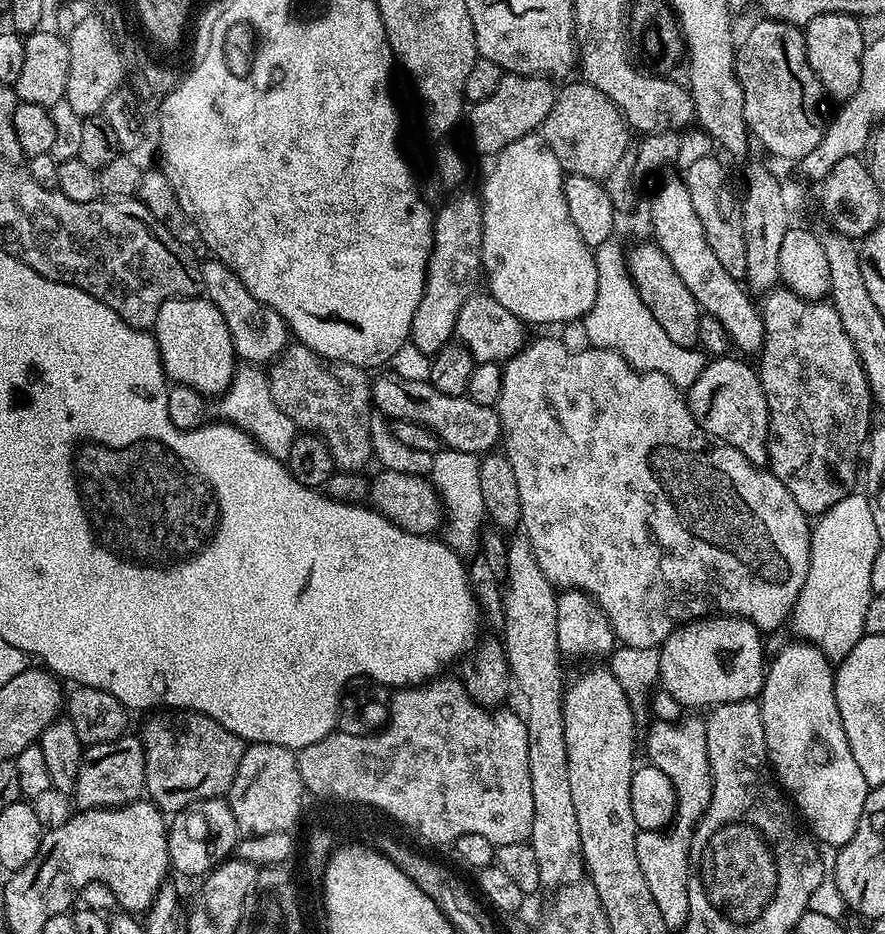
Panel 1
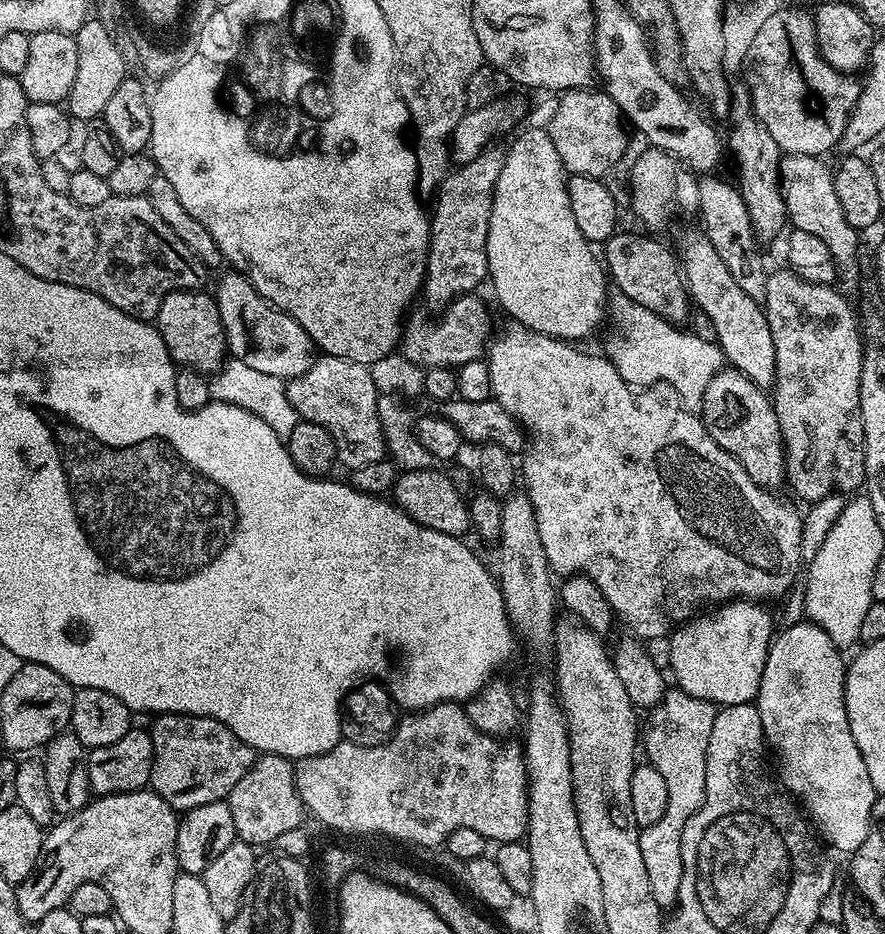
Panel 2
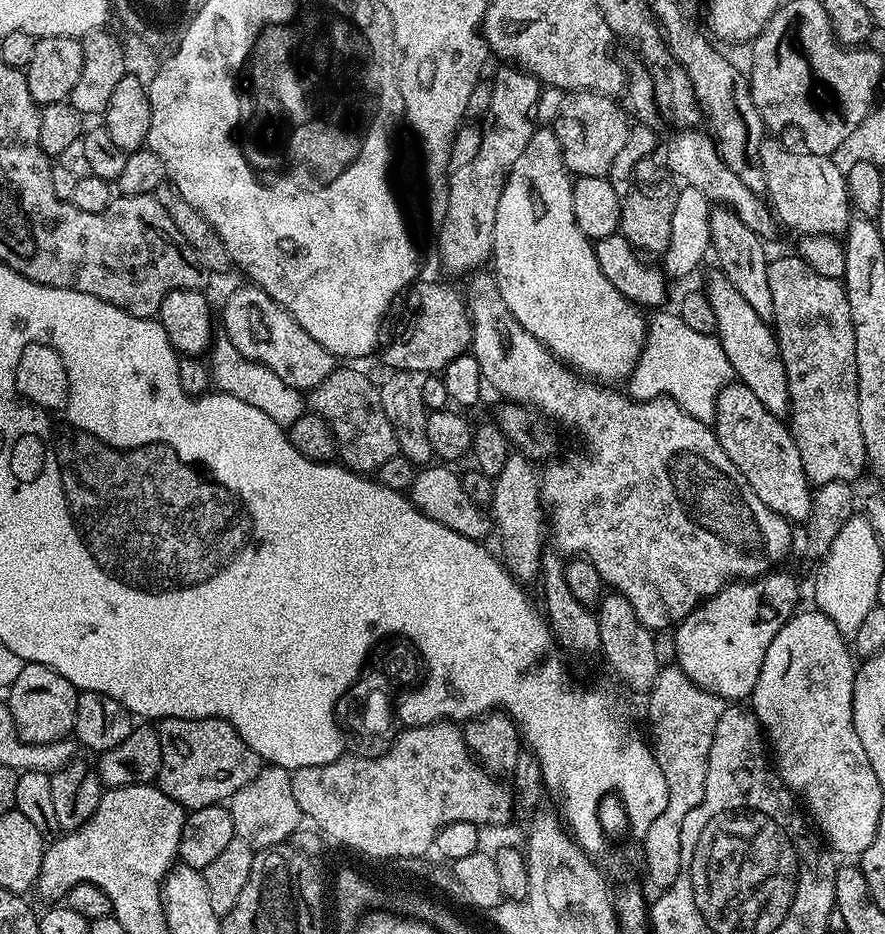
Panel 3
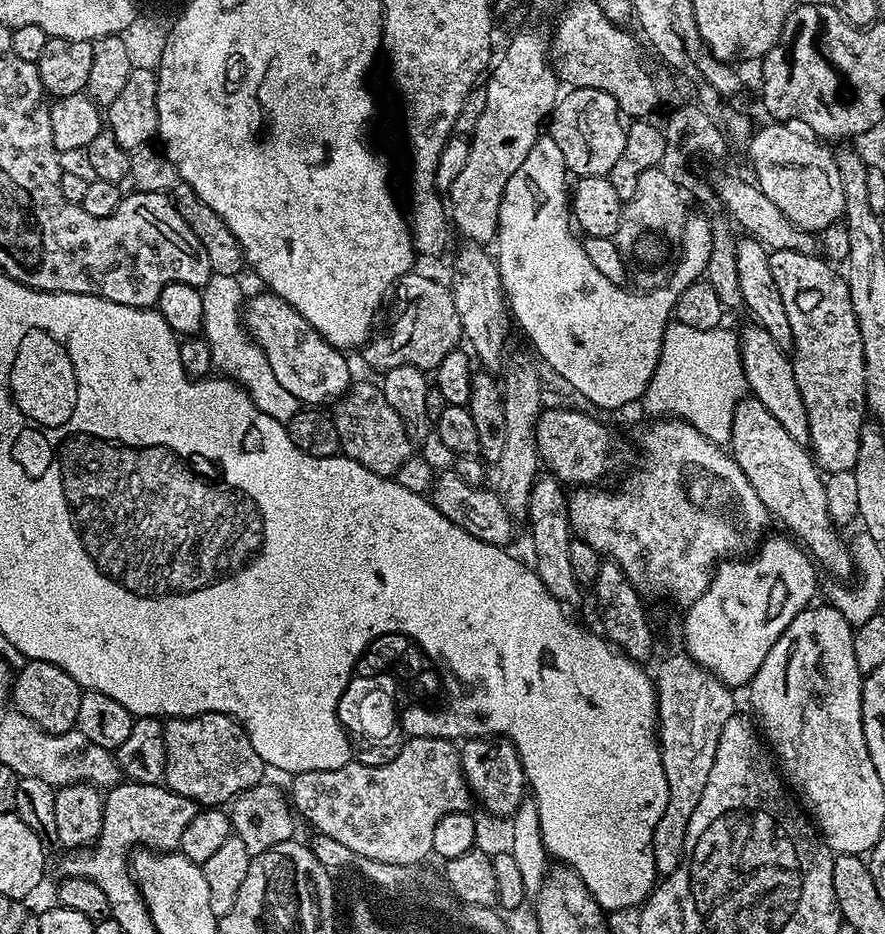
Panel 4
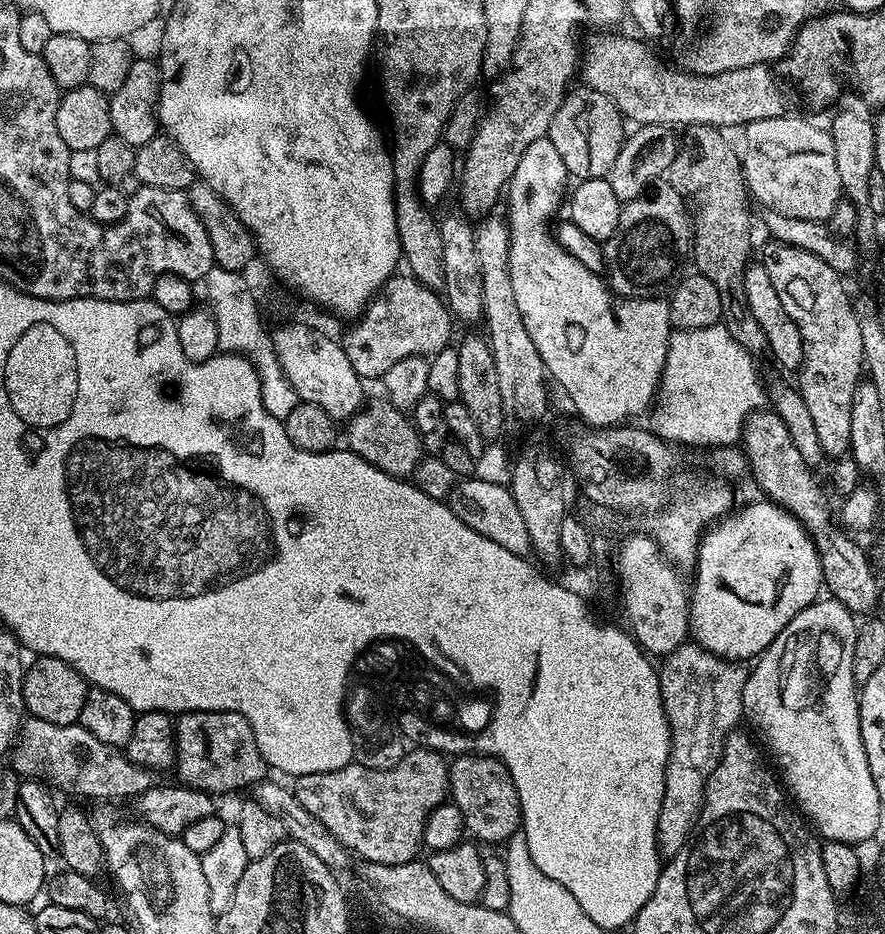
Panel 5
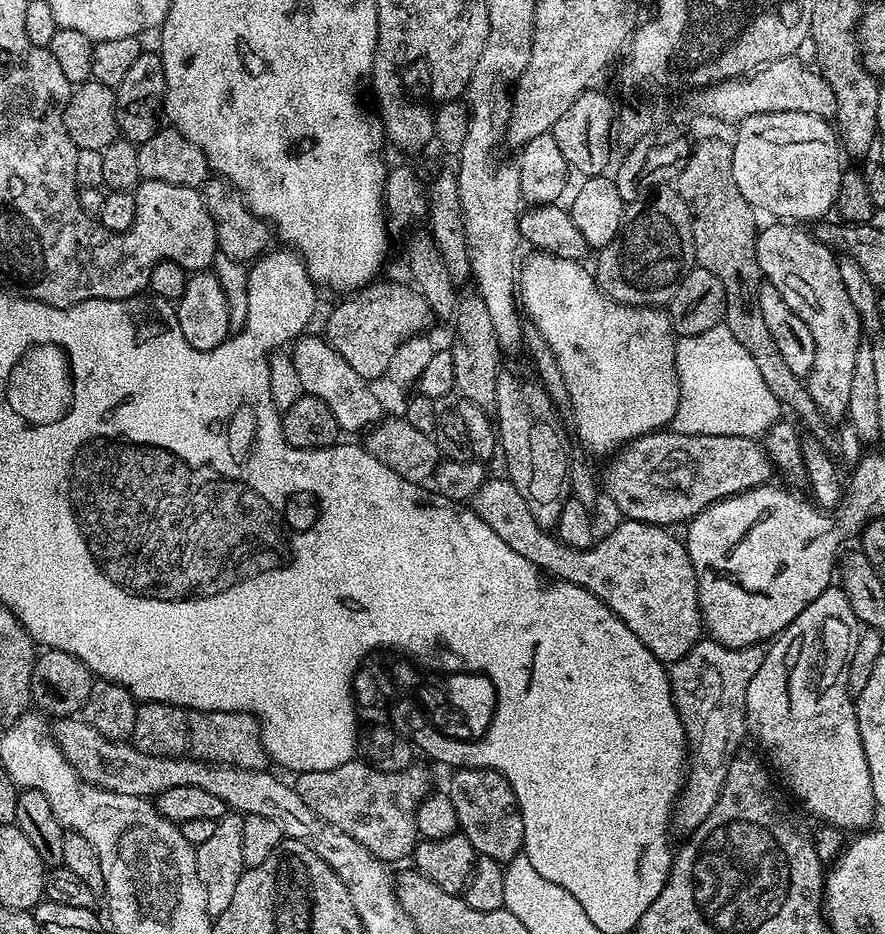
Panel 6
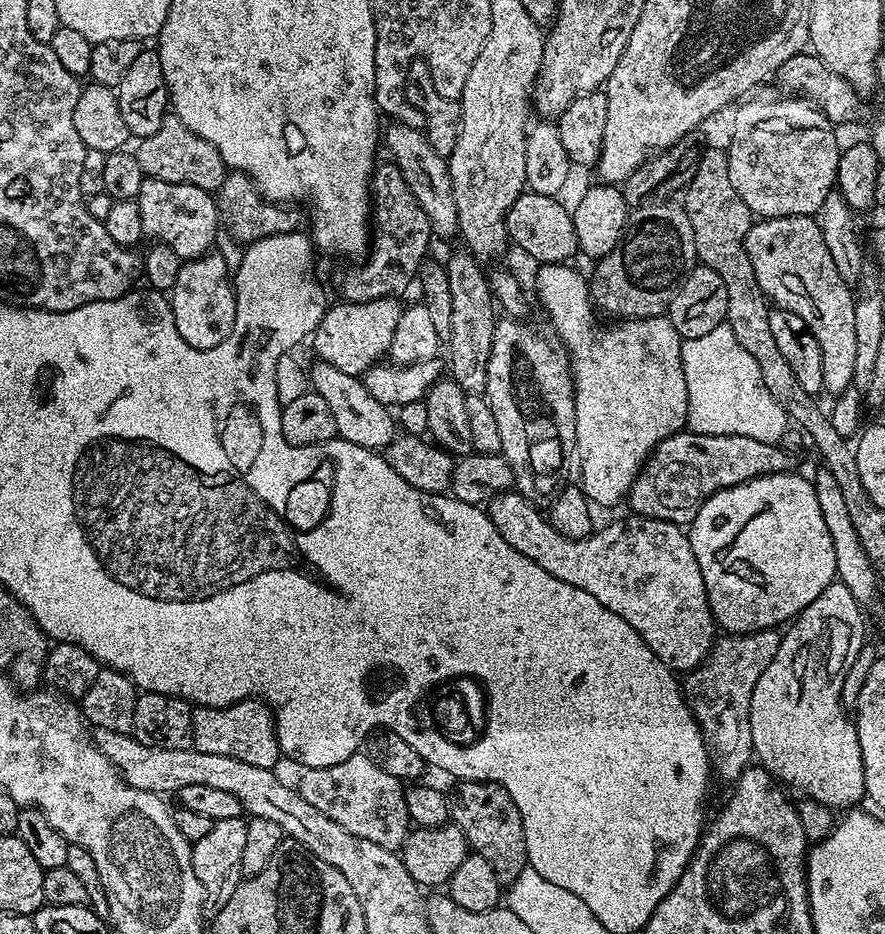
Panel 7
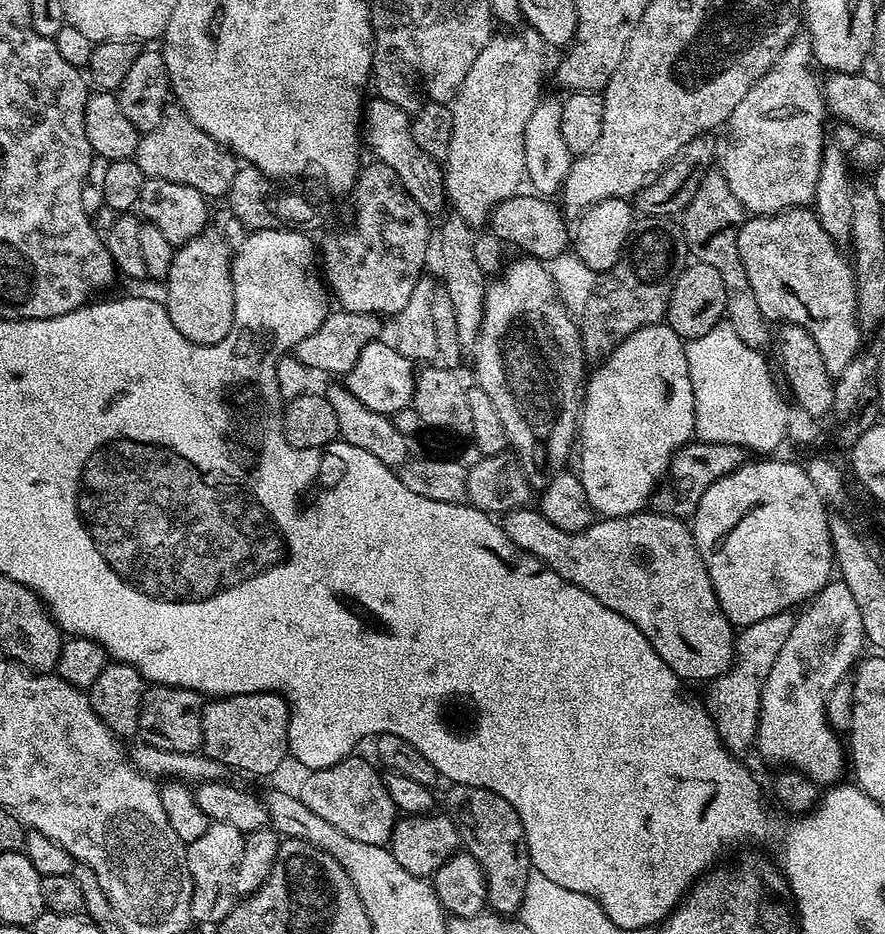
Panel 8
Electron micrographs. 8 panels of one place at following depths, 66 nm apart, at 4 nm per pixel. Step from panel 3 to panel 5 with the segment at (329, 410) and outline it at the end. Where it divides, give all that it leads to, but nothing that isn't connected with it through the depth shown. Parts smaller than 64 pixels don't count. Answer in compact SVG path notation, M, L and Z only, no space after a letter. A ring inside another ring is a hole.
M384 398L374 401L373 404L365 403L360 411L355 412L352 419L347 421L346 428L348 428L347 451L358 454L358 458L366 458L370 466L391 476L411 477L426 452L425 441L412 425L411 419Z

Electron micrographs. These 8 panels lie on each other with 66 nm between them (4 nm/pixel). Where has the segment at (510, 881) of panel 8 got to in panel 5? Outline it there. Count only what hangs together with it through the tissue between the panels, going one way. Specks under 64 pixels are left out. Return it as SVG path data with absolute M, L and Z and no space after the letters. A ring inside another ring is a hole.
M469 754L455 757L448 766L448 790L451 803L462 810L464 827L473 841L481 845L503 845L511 836L521 831L518 790L514 786L510 770L506 770L506 766L497 756Z

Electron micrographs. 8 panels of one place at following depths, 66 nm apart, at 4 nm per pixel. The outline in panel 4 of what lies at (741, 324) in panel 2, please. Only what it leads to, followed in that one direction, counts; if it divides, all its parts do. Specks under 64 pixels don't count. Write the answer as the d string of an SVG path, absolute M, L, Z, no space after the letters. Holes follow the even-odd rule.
M748 322L744 329L739 329L740 357L742 370L746 374L748 392L751 399L762 402L775 420L784 427L786 434L794 438L794 442L807 445L810 438L810 420L806 418L806 402L802 402L802 394L798 391L798 382L794 379L794 366L791 355L766 330L755 322Z

